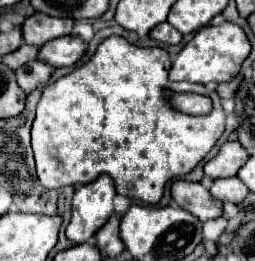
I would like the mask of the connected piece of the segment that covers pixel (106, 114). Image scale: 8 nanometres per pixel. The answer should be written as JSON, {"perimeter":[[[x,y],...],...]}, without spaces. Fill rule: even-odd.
{"perimeter":[[[111,35],[97,47],[87,63],[47,85],[37,103],[37,115],[31,127],[31,147],[41,185],[45,189],[61,189],[67,185],[79,187],[107,173],[113,177],[119,195],[149,205],[159,203],[165,183],[189,173],[211,151],[225,129],[225,113],[215,89],[199,83],[173,83],[167,77],[169,67],[171,59],[165,49],[131,45],[127,39]],[[163,89],[207,95],[213,101],[213,111],[209,115],[187,115],[175,111],[163,101]]]}

